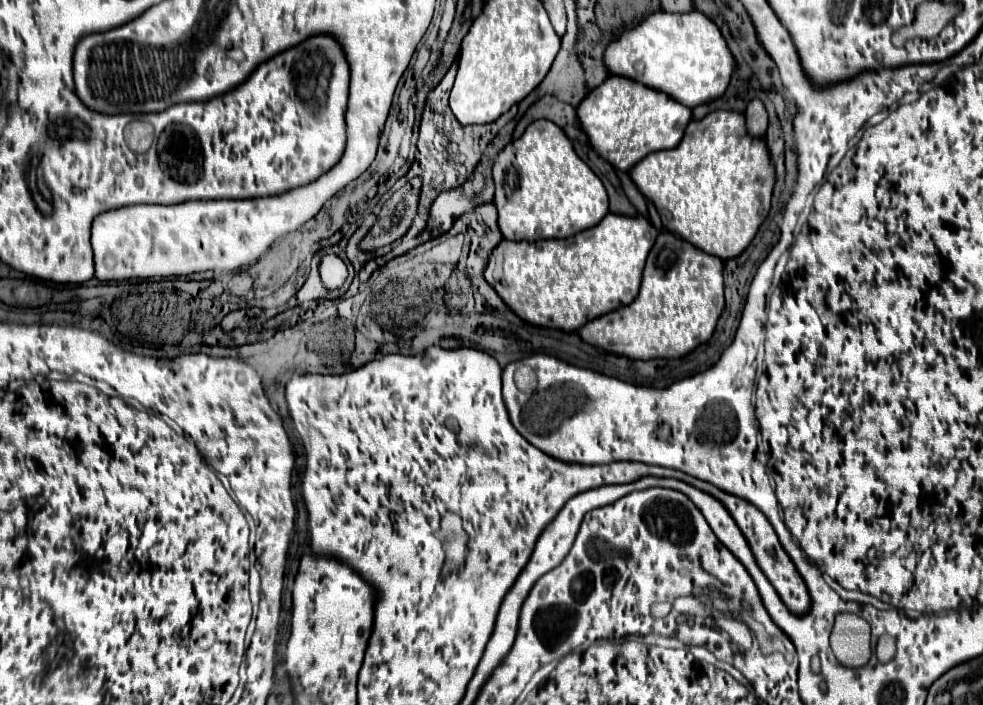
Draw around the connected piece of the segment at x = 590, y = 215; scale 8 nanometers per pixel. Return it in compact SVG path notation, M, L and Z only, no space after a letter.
M549 120L529 124L519 140L499 152L493 164L493 180L499 230L507 240L537 242L543 238L569 238L597 226L609 212L605 186L575 154L565 132Z

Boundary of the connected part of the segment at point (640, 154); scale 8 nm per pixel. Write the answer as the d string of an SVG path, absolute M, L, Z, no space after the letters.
M609 76L577 106L577 124L587 134L593 150L623 172L631 170L651 152L675 148L689 120L691 110L687 106L623 76Z

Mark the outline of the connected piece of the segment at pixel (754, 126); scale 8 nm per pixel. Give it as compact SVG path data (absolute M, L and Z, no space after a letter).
M751 100L747 110L745 110L745 118L747 118L747 132L749 136L753 138L765 138L765 132L767 132L767 112L765 112L765 106L761 100Z

